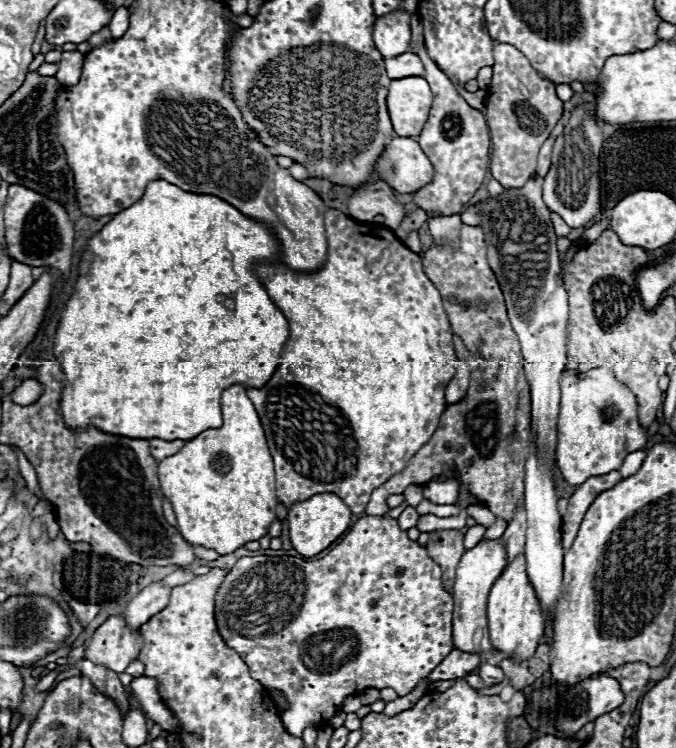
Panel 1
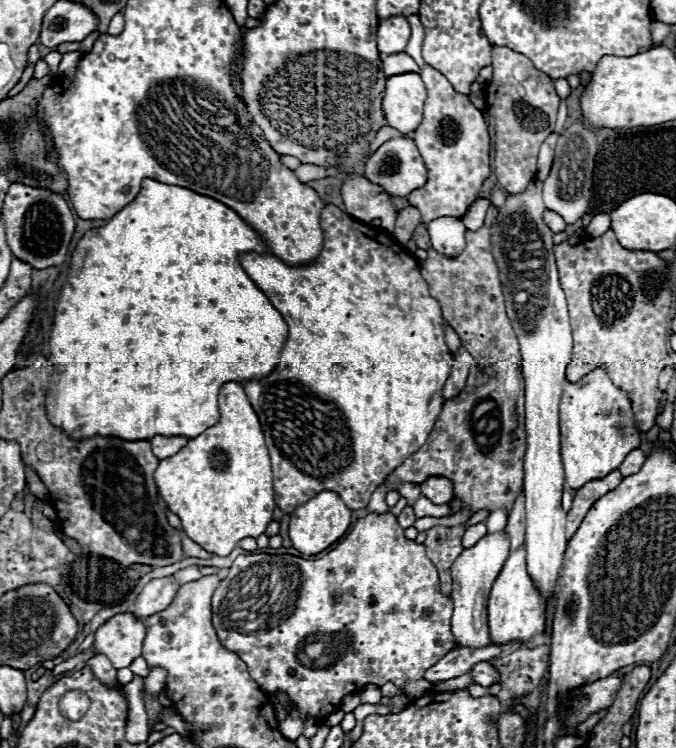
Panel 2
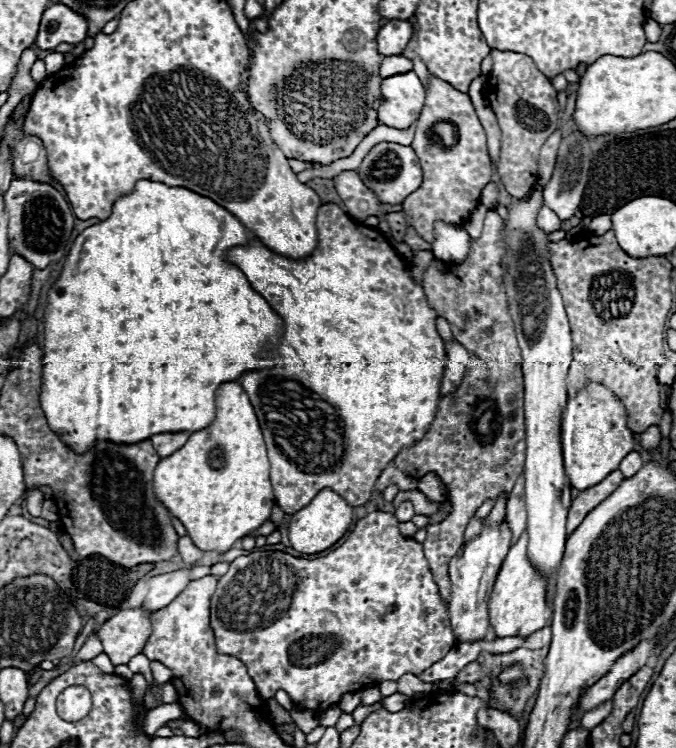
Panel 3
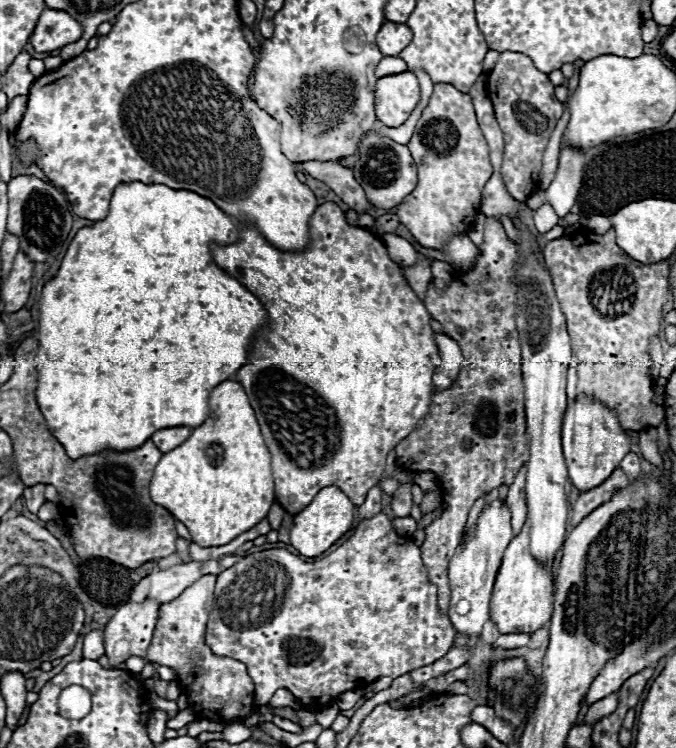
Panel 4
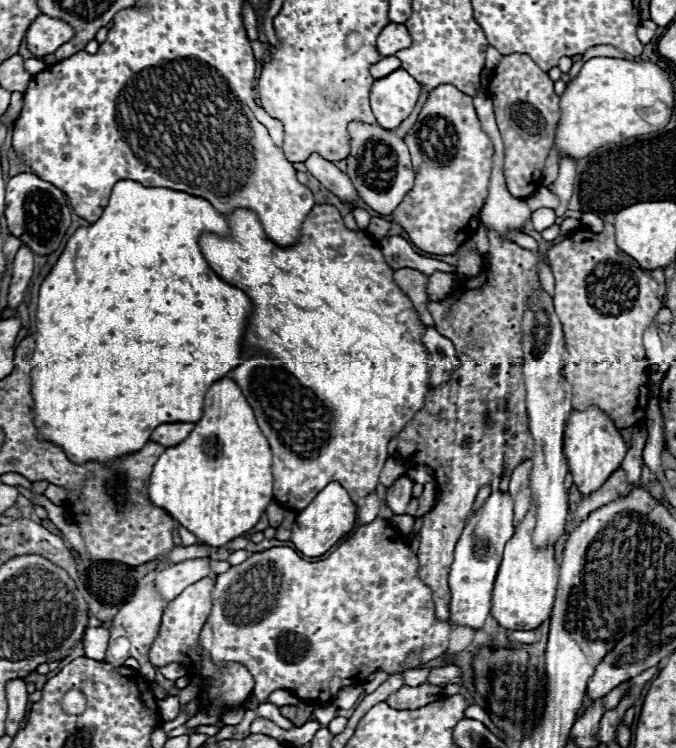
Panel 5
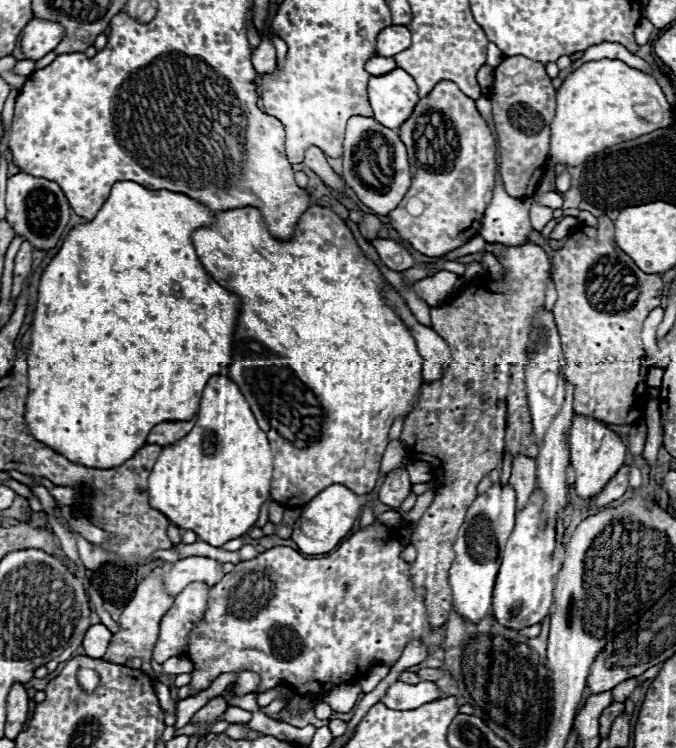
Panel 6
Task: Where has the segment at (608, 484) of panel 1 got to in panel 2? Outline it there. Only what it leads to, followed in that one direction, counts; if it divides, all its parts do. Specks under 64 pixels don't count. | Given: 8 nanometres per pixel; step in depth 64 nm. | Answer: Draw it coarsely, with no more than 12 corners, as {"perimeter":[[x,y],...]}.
{"perimeter":[[618,470],[584,484],[572,500],[566,538],[576,534],[586,512],[600,496],[622,482]]}

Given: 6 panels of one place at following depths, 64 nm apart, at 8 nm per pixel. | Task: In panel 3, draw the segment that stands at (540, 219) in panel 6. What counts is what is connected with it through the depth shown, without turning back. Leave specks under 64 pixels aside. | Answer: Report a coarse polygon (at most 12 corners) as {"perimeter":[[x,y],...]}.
{"perimeter":[[543,205],[536,222],[544,232],[560,230],[562,221]]}

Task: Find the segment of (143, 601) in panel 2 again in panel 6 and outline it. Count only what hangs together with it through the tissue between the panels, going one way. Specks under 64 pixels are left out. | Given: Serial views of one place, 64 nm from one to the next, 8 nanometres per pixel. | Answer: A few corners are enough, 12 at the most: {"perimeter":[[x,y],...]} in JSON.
{"perimeter":[[204,556],[182,558],[166,574],[172,596],[190,582],[214,586],[222,564]]}

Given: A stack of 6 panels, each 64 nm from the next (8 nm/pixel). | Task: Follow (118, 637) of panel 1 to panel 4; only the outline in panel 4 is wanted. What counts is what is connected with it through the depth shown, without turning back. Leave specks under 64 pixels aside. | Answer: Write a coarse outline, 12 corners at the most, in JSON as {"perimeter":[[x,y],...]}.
{"perimeter":[[124,604],[104,626],[112,666],[144,656],[160,606]]}

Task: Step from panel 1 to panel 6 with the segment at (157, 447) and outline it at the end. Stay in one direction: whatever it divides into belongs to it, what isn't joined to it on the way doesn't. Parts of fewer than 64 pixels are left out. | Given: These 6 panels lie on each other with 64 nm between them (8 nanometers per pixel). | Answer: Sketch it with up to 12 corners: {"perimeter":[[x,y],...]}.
{"perimeter":[[196,418],[162,422],[152,428],[148,444],[166,446],[192,430]]}

